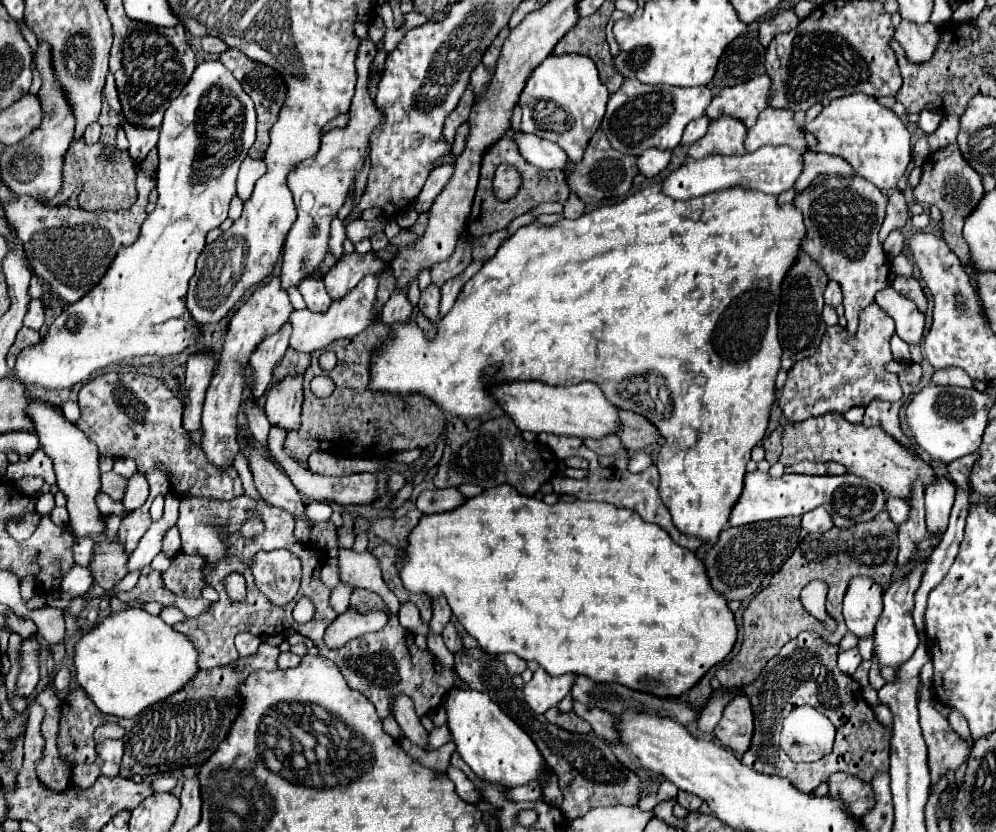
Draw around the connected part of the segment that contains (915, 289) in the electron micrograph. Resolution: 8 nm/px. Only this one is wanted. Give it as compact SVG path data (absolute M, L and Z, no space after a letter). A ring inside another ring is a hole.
M897 275L897 279L893 281L893 289L895 289L897 293L901 293L903 297L913 299L913 301L919 305L921 313L927 311L927 299L925 299L925 293L923 293L923 289L921 289L921 285L919 285L919 281L917 281L915 277L903 277L903 275Z

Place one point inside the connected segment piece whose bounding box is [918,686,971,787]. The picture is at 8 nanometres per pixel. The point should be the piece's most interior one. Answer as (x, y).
(946, 751)

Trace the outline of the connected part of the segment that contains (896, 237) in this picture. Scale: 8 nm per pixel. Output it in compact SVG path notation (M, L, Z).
M891 231L885 245L883 245L883 251L887 255L889 261L893 261L897 255L903 253L903 247L905 247L905 237L901 231Z

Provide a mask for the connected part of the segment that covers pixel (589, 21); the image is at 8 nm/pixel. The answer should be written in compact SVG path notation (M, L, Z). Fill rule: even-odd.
M605 1L593 15L579 19L553 49L553 55L575 53L591 57L599 69L599 79L609 89L609 93L615 93L625 81L621 75L617 75L617 71L613 71L613 57L605 41L605 25L613 11L615 5L611 1Z

